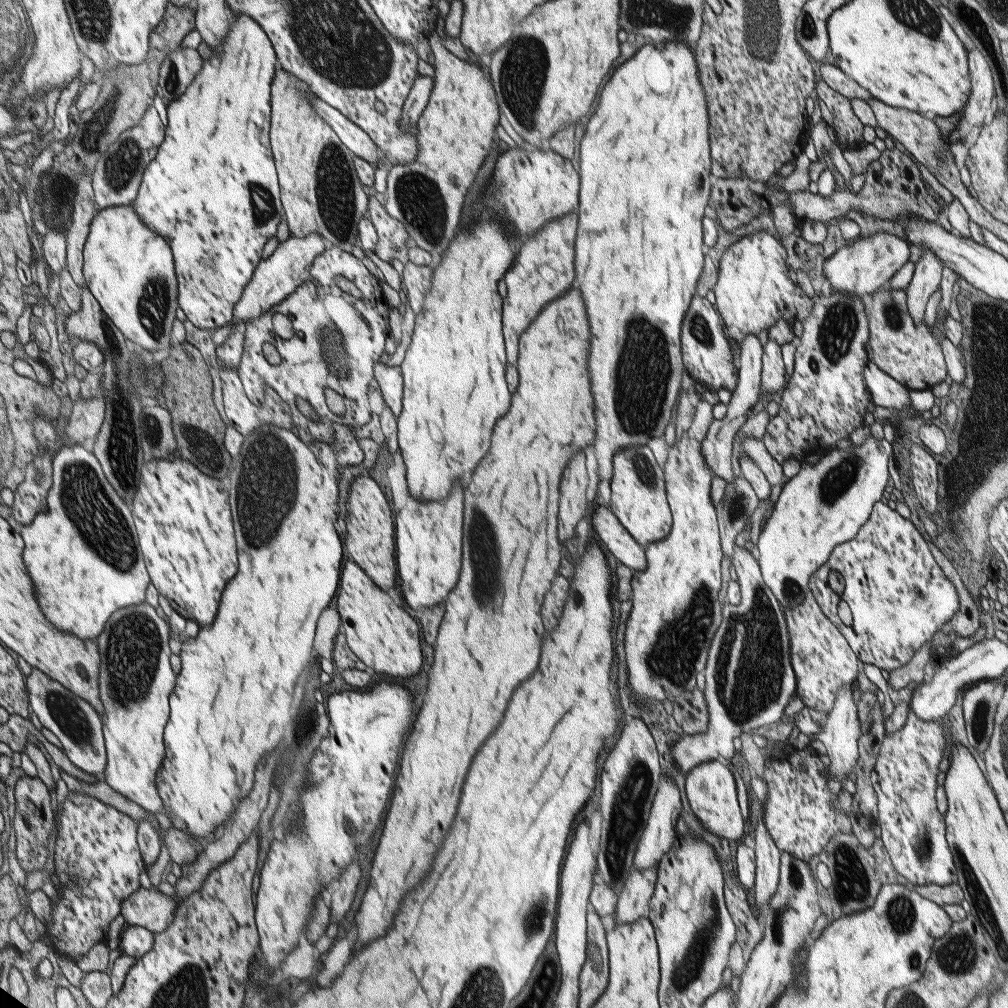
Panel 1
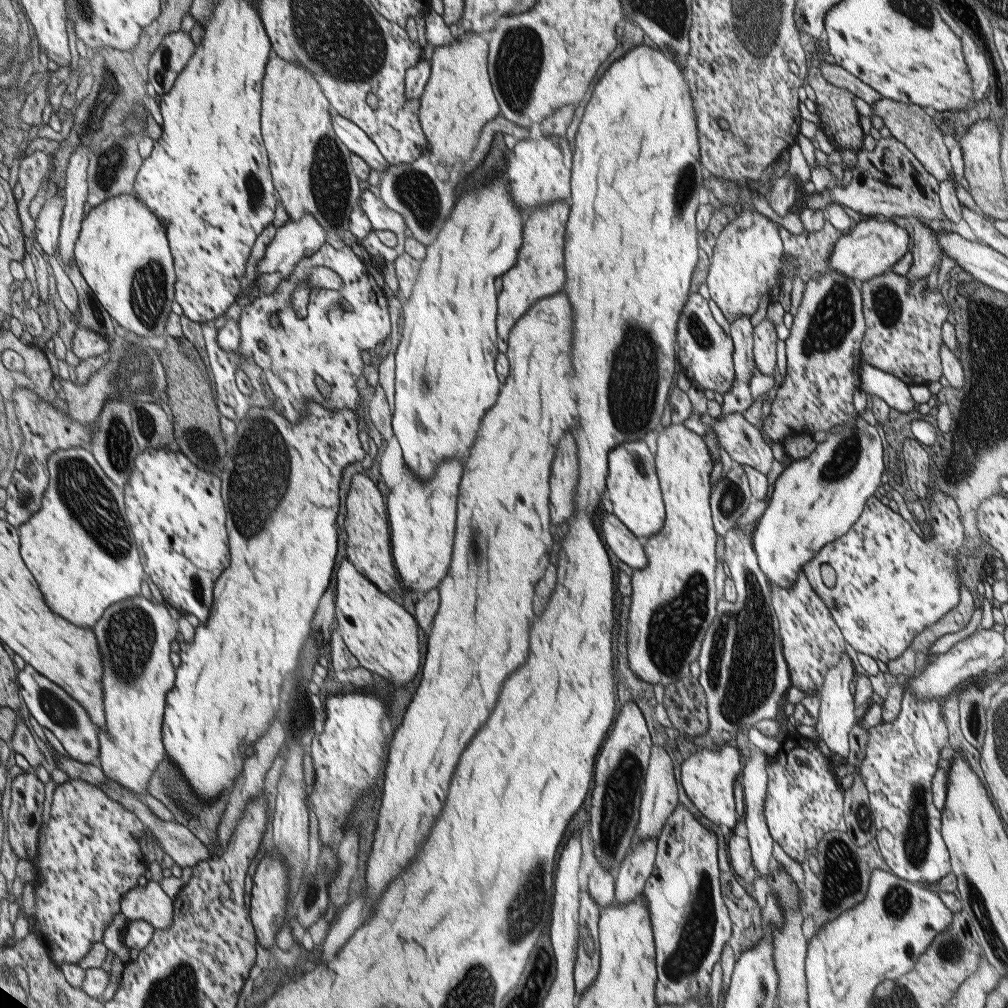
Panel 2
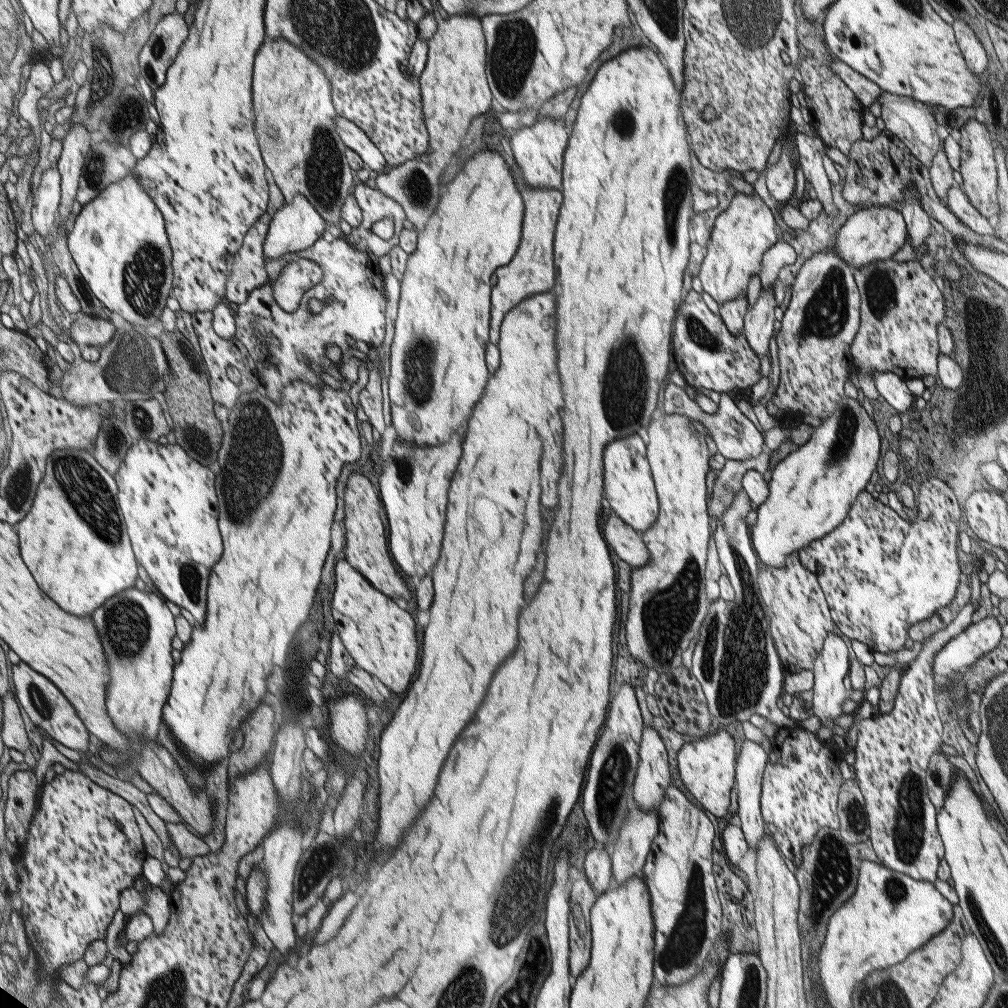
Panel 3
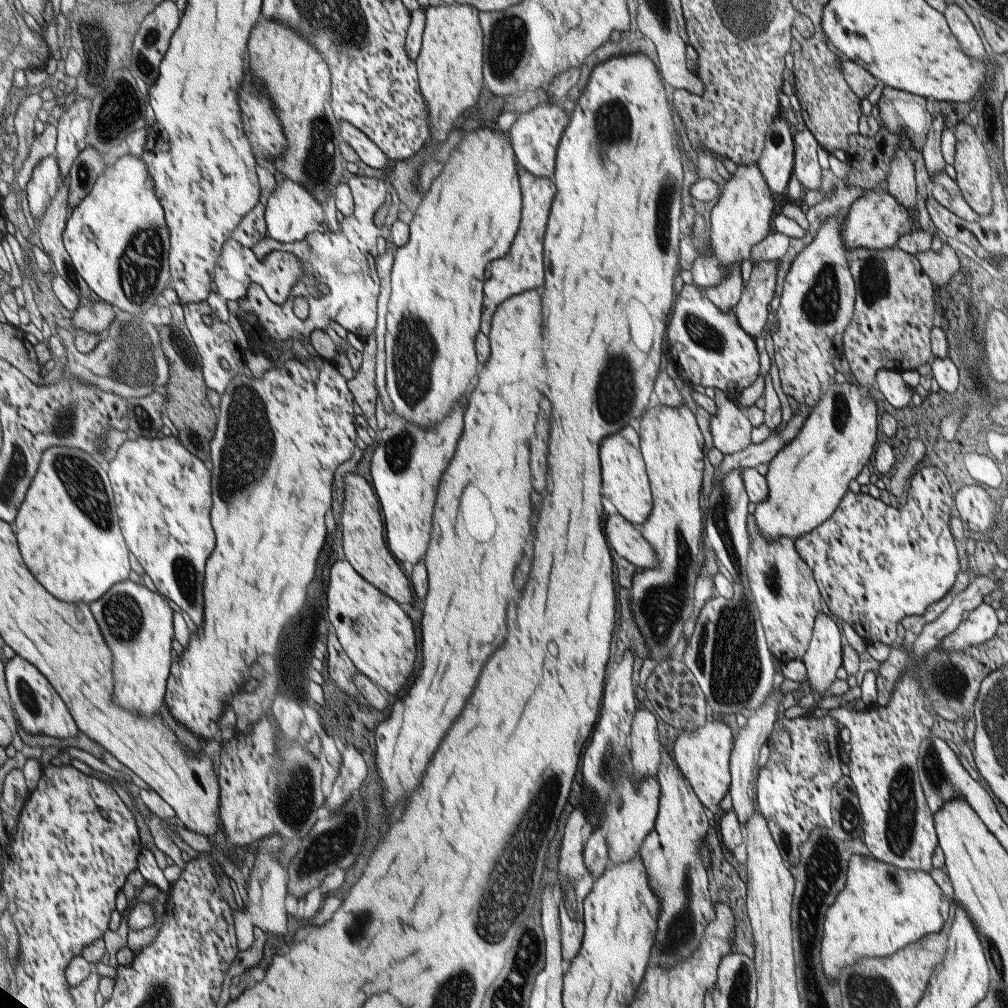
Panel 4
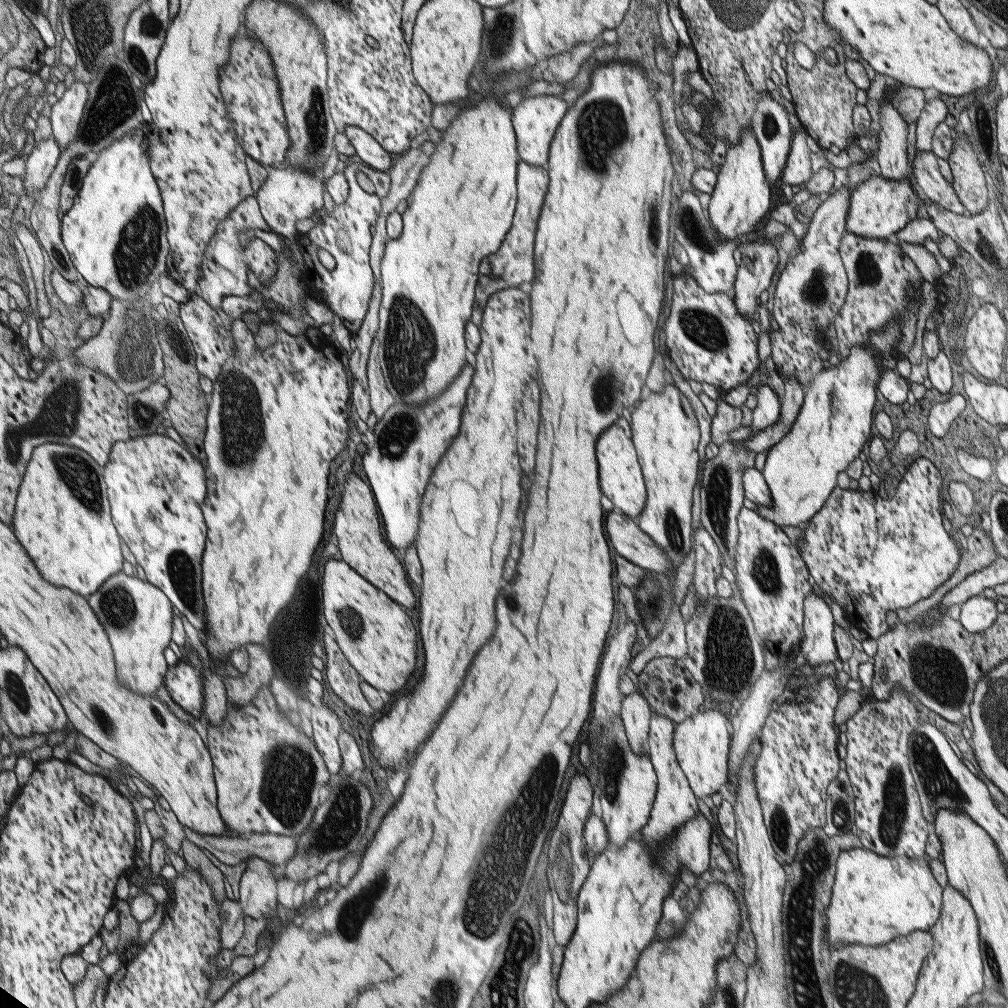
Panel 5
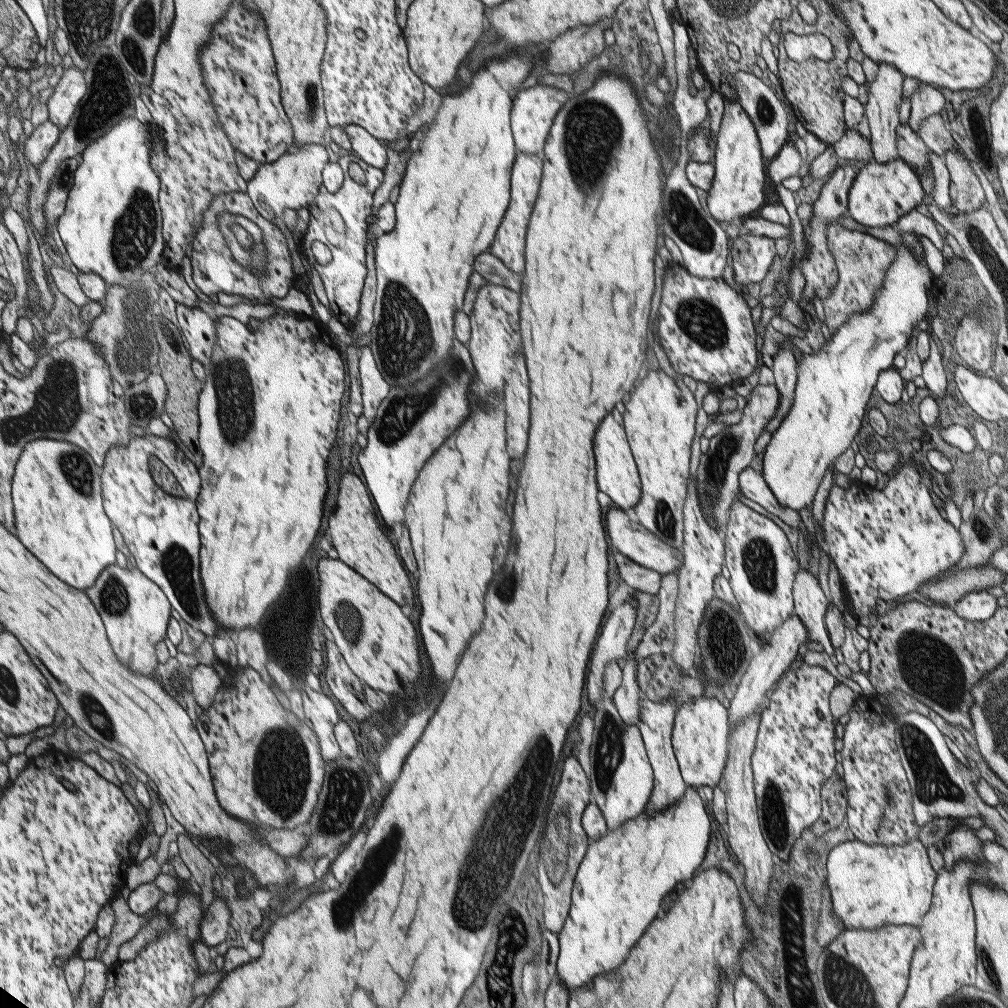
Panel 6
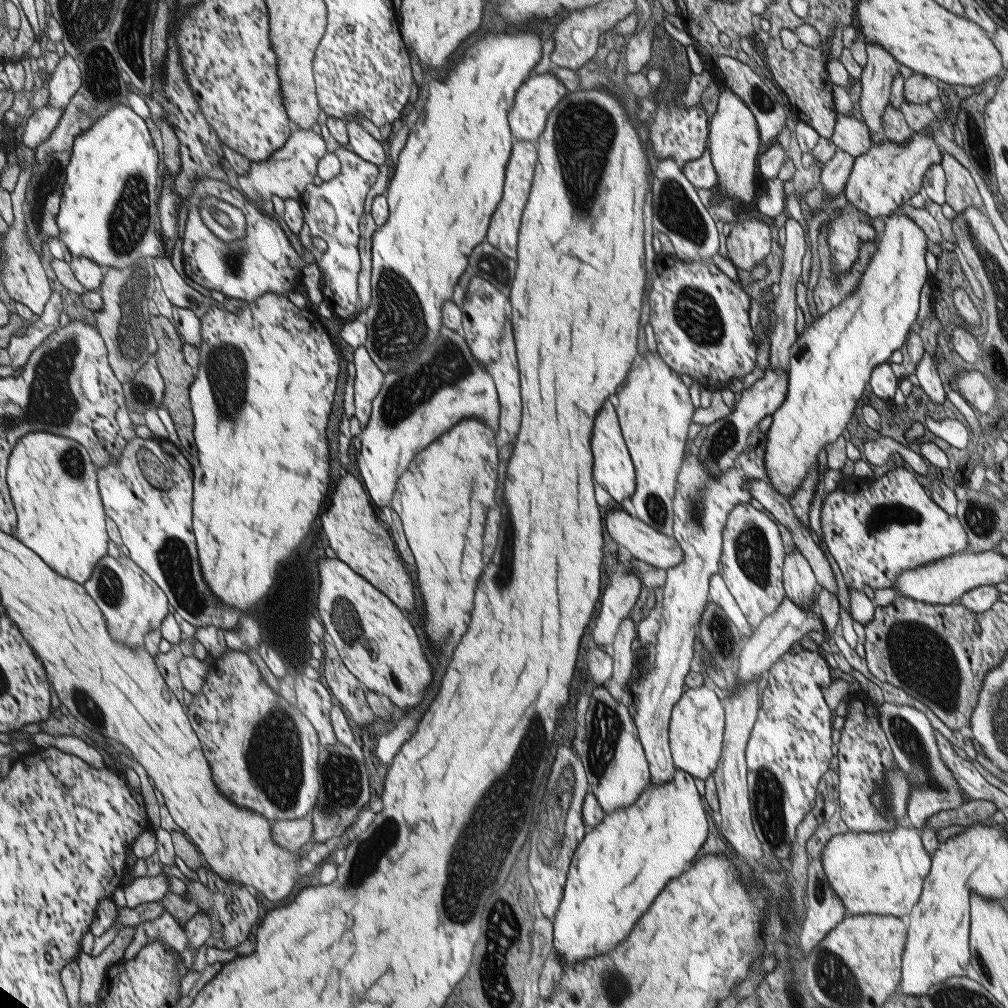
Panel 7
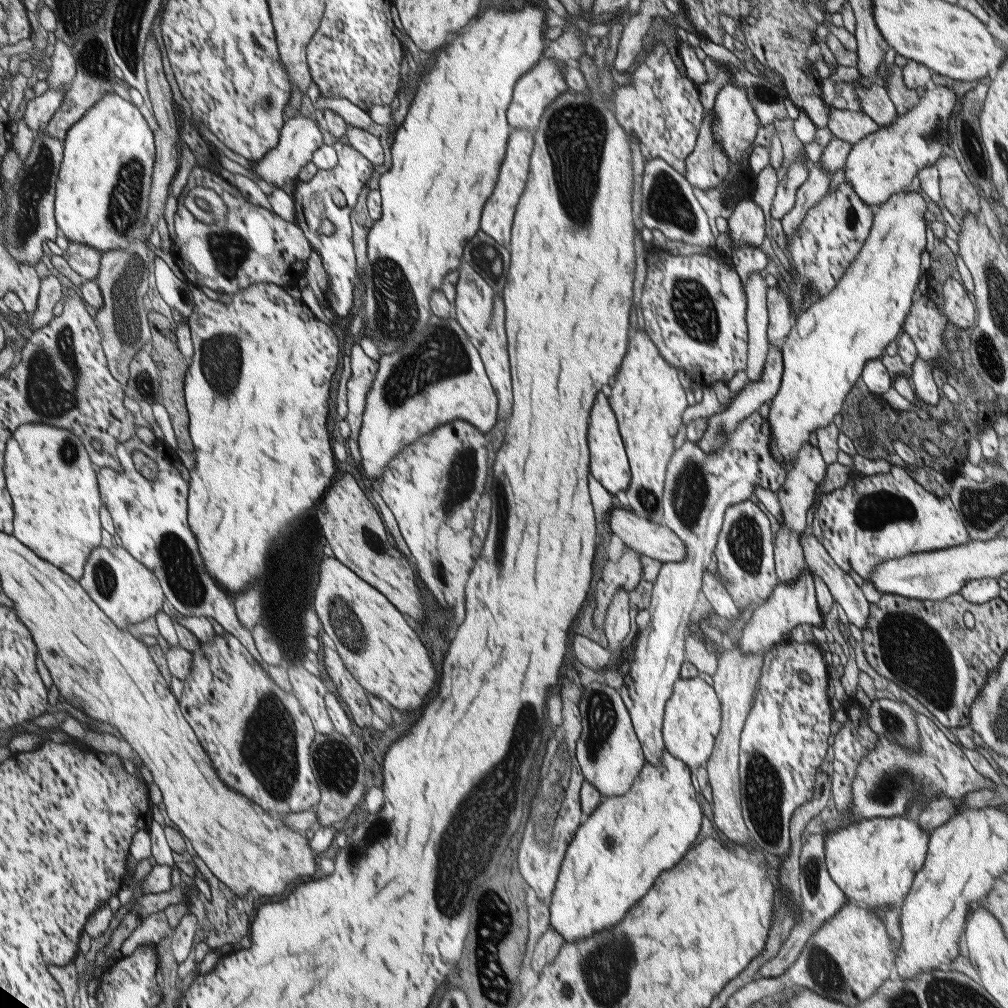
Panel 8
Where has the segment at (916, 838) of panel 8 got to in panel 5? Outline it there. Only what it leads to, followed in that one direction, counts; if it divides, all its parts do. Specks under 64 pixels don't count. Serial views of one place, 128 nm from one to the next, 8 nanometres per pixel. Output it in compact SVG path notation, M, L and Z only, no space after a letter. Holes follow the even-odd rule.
M863 846L844 850L836 859L836 875L830 905L825 912L829 946L836 949L846 944L882 945L898 936L916 931L929 931L940 919L943 888L934 878L928 857L882 856Z

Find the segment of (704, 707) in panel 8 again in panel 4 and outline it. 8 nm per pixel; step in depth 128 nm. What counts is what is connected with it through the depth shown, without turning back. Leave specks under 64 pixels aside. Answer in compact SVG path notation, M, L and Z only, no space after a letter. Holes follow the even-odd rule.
M706 722L704 726L694 732L680 732L676 738L672 748L674 761L706 808L714 808L714 806L718 808L718 802L724 798L724 794L730 788L728 760L732 760L730 752L733 752L732 744L735 743L730 726L722 722Z

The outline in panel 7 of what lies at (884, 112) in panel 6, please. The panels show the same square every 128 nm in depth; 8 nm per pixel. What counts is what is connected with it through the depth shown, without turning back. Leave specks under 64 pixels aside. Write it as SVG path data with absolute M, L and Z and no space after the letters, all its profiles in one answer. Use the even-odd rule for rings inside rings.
M865 42L868 61L862 69L861 78L861 113L862 120L870 129L872 142L880 143L886 139L882 128L882 113L890 105L892 81L898 72L898 61L882 45Z

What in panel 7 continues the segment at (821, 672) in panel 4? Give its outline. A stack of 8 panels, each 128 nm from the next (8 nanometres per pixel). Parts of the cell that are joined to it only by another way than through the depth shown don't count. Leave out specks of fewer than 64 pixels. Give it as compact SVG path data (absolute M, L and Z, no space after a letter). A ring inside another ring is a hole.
M796 547L784 555L782 571L786 597L798 607L810 609L810 605L815 605L823 587L818 584L809 563Z

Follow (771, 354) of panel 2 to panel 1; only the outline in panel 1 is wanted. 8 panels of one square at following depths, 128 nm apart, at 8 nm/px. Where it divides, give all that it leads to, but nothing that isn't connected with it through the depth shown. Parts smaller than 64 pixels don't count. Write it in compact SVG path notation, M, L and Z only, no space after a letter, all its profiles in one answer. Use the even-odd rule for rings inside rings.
M767 339L762 353L762 395L773 394L784 386L786 366L782 358L781 346L772 339Z

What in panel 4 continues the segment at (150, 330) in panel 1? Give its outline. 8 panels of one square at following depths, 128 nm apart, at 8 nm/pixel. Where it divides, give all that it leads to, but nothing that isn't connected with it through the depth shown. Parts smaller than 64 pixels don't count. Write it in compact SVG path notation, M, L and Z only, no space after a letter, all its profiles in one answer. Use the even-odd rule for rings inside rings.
M128 154L123 155L113 163L106 167L106 171L102 173L102 176L98 177L96 181L96 187L90 192L88 197L80 203L80 206L72 208L71 216L68 219L68 228L64 232L64 244L66 244L66 250L70 252L72 260L74 260L74 266L78 269L78 274L89 282L89 285L96 291L102 299L116 305L124 311L134 313L135 315L144 315L148 310L152 310L152 306L158 302L160 296L165 296L166 289L170 285L170 278L172 278L172 272L170 272L170 250L172 250L172 244L170 244L170 226L166 222L166 212L164 212L164 204L162 199L156 194L156 182L152 173L148 170L148 164L146 160L140 155Z

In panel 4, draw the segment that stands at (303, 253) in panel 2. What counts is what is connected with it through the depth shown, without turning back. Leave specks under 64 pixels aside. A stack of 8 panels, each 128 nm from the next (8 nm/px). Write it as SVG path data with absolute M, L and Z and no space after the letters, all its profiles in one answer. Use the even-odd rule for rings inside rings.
M292 179L278 180L276 190L267 202L267 223L269 224L269 236L280 241L295 243L308 238L308 234L319 230L324 223L324 204L316 198L316 195Z

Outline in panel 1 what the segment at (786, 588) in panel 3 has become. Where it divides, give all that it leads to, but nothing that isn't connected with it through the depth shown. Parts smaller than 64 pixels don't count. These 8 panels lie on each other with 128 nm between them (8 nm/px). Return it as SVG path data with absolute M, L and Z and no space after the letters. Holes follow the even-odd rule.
M811 591L804 595L800 604L784 607L783 612L789 628L790 648L793 649L794 672L798 675L798 697L805 707L828 714L833 710L836 691L842 685L857 686L858 657L844 635L822 612Z

